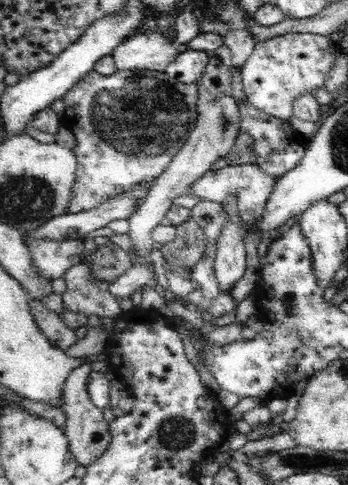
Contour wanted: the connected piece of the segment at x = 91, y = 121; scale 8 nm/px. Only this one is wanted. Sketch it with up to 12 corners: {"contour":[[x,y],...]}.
{"contour":[[92,70],[59,102],[66,212],[150,187],[198,119],[196,82]]}

